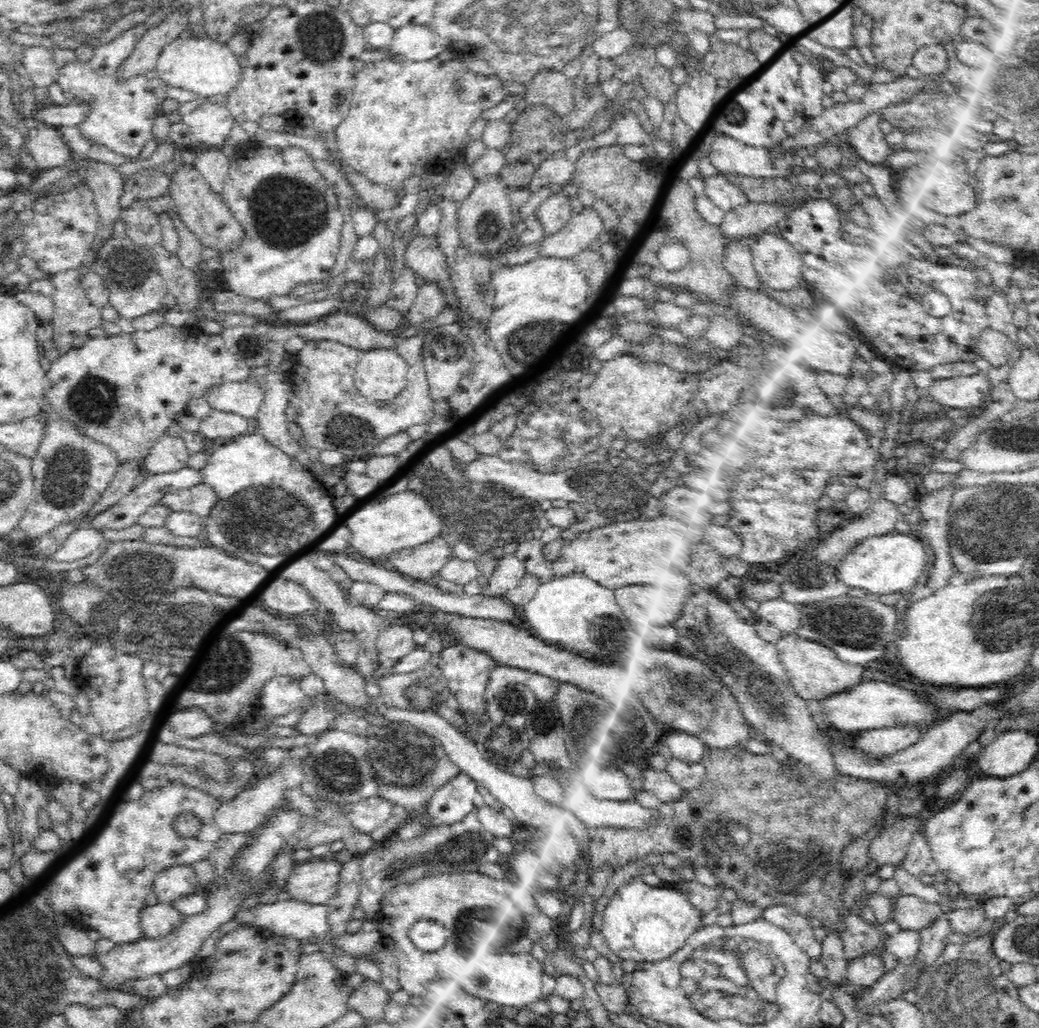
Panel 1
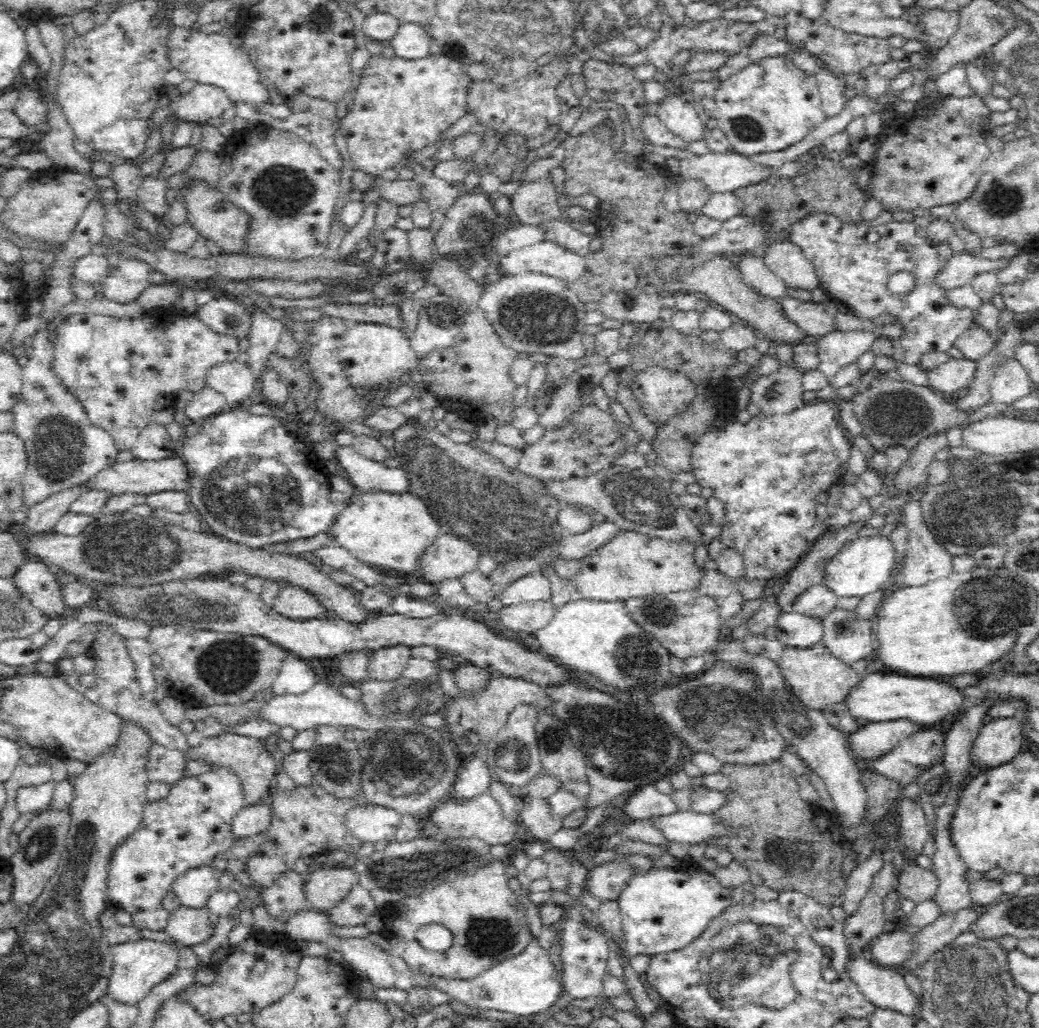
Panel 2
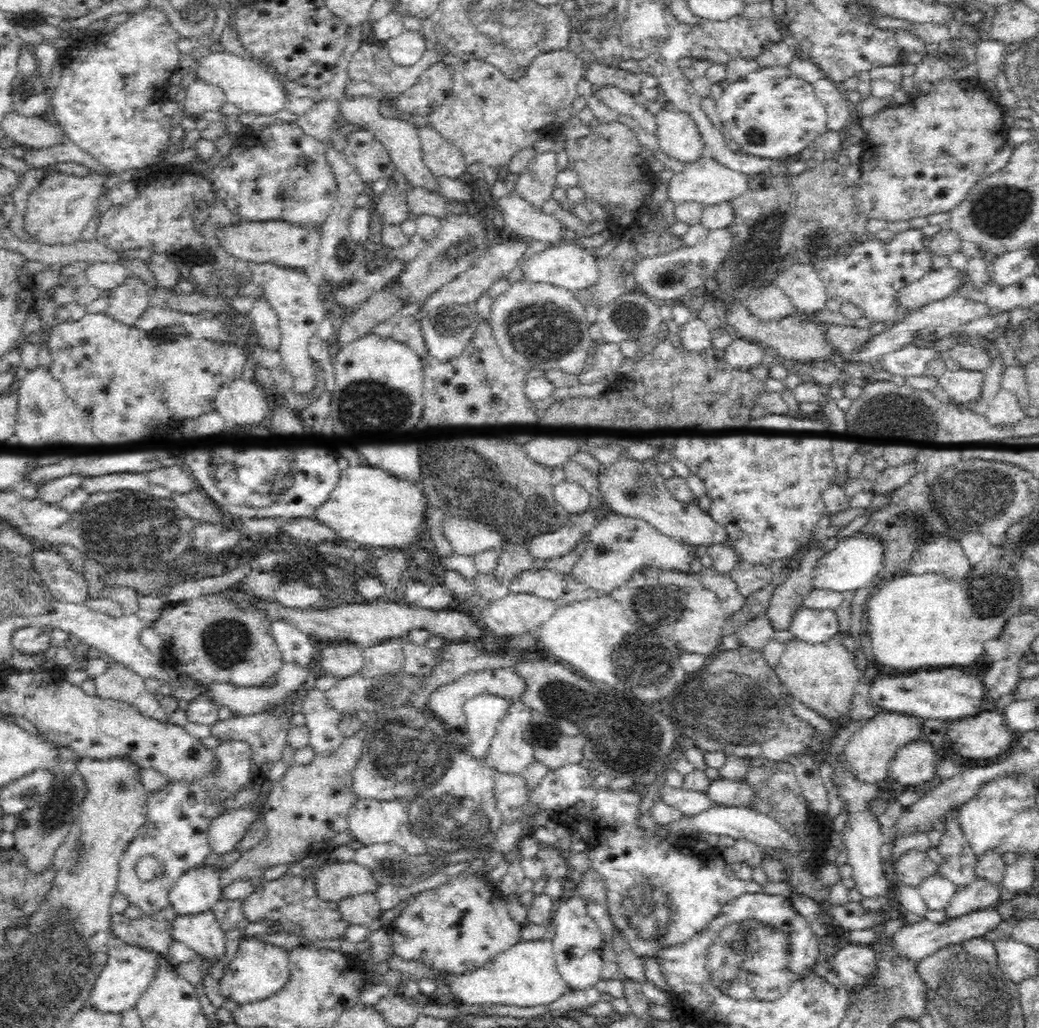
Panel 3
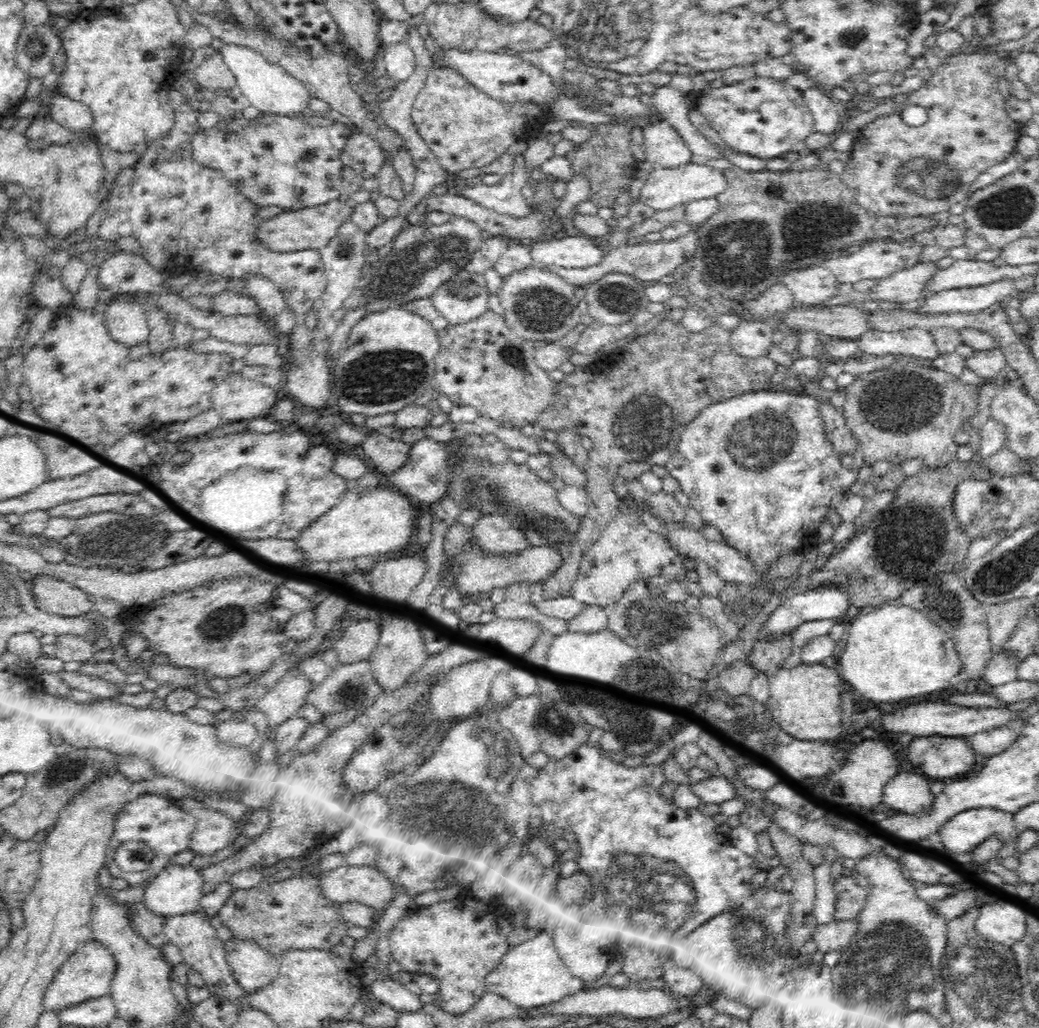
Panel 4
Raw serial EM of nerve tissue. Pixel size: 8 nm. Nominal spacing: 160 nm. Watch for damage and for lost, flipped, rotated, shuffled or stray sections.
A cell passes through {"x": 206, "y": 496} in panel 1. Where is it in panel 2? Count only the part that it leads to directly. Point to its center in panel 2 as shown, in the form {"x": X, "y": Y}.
{"x": 168, "y": 475}

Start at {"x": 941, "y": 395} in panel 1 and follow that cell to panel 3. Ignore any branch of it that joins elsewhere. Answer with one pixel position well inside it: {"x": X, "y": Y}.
{"x": 962, "y": 385}

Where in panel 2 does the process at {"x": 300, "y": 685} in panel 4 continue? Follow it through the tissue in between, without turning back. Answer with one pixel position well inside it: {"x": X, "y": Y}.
{"x": 257, "y": 769}

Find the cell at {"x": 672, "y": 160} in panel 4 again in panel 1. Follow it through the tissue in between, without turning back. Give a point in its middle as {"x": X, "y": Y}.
{"x": 695, "y": 105}

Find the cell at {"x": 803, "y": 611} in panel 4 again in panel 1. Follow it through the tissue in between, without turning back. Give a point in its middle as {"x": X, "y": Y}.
{"x": 887, "y": 566}

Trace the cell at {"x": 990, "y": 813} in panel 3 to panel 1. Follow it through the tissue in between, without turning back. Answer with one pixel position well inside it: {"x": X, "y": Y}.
{"x": 1003, "y": 837}

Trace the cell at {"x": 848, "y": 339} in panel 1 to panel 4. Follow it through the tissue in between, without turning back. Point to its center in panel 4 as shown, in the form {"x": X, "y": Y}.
{"x": 974, "y": 300}

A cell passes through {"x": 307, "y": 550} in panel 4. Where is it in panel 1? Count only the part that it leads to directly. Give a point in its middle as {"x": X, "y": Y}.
{"x": 397, "y": 523}

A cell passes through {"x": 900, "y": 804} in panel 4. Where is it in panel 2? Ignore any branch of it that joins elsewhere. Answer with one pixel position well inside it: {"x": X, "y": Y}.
{"x": 914, "y": 757}

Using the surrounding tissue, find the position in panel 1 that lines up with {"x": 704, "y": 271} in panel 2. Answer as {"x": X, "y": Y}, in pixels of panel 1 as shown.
{"x": 694, "y": 259}

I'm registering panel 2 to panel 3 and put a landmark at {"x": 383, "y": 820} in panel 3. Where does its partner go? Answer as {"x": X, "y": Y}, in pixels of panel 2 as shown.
{"x": 383, "y": 827}

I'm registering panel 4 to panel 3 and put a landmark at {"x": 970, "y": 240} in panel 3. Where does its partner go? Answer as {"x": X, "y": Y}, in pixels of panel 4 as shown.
{"x": 976, "y": 232}

